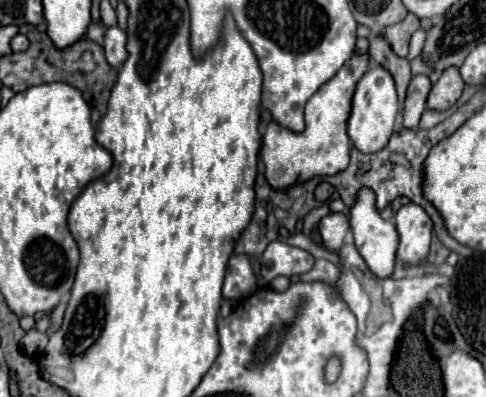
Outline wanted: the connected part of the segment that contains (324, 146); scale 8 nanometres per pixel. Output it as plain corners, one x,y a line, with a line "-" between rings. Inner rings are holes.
356,54
352,56
338,72
332,80
328,80
306,104
306,130
304,132
290,132
286,128
282,128
276,122
270,122
264,136
262,136
262,162
264,162
264,174
268,184
272,184
272,188
292,188
292,184
302,184
304,180
310,180
314,176
334,176
336,172
342,172
348,166
348,158
350,158
350,138
346,134
346,120
350,114
350,102
352,102
352,94
356,88
356,82
362,78
362,74
366,72
368,66
368,56

